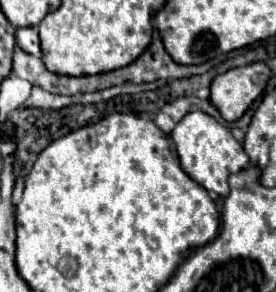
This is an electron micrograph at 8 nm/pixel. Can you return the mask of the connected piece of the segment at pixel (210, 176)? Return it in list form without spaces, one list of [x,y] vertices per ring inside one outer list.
[[[188,112],[170,132],[170,136],[176,144],[180,164],[186,170],[186,174],[198,184],[202,184],[206,190],[216,192],[220,196],[228,194],[228,176],[250,166],[250,158],[244,152],[242,144],[230,134],[230,130],[226,130],[206,112]]]

